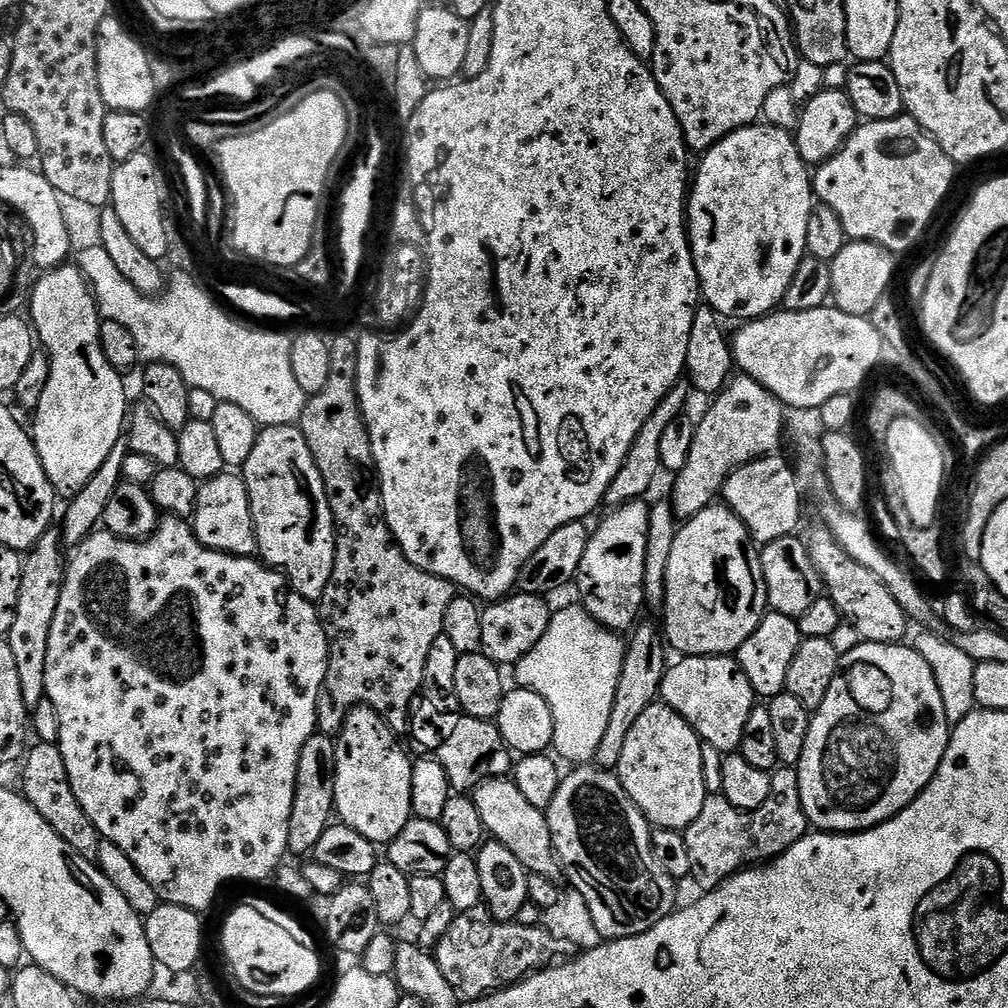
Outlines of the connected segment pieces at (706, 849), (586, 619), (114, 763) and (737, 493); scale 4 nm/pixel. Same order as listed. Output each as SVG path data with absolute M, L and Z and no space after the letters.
M780 766L771 773L770 798L753 812L740 812L723 794L709 795L702 814L682 835L690 858L689 873L700 890L711 890L749 866L776 859L794 842L807 836L810 825L800 797L800 774L795 767Z
M573 602L561 612L553 611L550 626L538 646L514 665L515 683L540 695L549 706L553 716L552 743L561 761L573 760L573 765L580 766L595 757L598 742L606 734L606 722L610 722L610 710L614 710L614 690L618 690L625 647L617 633L601 626Z
M180 518L161 519L156 531L146 540L122 540L114 534L97 530L86 537L71 555L66 564L62 594L58 598L58 610L54 614L54 626L50 626L50 646L46 646L44 695L58 714L58 734L60 735L58 743L62 762L66 762L66 774L70 786L74 790L74 798L78 798L78 806L82 806L86 818L90 818L90 822L101 837L114 846L118 846L118 850L122 850L122 854L126 854L126 858L130 858L130 862L134 862L134 866L138 868L138 874L142 874L142 878L146 878L146 882L160 895L163 903L189 908L192 912L207 913L207 908L215 902L216 895L219 894L223 884L228 884L231 880L264 880L267 876L269 879L276 869L281 867L283 860L280 859L288 852L288 831L296 793L298 758L302 754L302 746L306 746L308 739L317 735L318 709L322 704L324 679L328 673L328 639L324 633L324 626L320 623L317 605L311 600L303 600L297 592L293 592L289 588L288 581L276 569L268 567L259 559L250 556L228 556L225 552L215 552L209 548L203 548L196 541L191 527Z
M780 454L763 456L761 460L750 462L728 475L722 489L722 500L735 512L739 520L748 528L748 535L757 545L763 546L783 536L793 535L800 524L800 492L796 489L796 476L792 468Z

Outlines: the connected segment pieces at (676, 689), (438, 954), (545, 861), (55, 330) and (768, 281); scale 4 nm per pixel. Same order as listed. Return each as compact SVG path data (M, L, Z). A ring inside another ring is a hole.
M684 656L676 665L669 667L662 678L659 699L675 710L688 725L700 735L709 749L717 748L720 754L732 754L742 742L742 730L746 730L746 718L757 707L758 697L752 683L740 668L739 659L726 656Z
M484 906L453 915L450 930L442 934L434 949L434 955L438 962L438 970L442 970L442 978L450 982L450 986L461 1001L475 1002L484 996L491 996L494 992L503 992L504 989L512 987L527 976L533 976L535 972L543 972L544 969L553 967L557 961L569 955L569 944L558 941L543 926L535 924L535 928L532 924L520 923L499 923L492 919Z
M515 779L486 780L475 788L471 797L478 806L478 814L482 814L485 833L493 841L510 850L528 874L549 878L557 875L556 851L550 838L548 817L541 809L530 806L530 802L526 802L526 798L522 798Z
M61 266L54 268L43 273L44 276L36 284L36 289L32 292L32 316L30 315L31 323L34 325L34 332L37 339L42 342L41 347L47 351L48 360L51 362L50 378L47 379L46 389L42 392L42 399L37 406L33 415L34 426L32 425L32 437L35 442L35 448L38 450L39 460L46 472L47 480L50 482L52 488L55 490L59 499L69 500L76 496L78 490L82 490L86 483L90 482L90 478L94 476L98 467L102 466L103 462L106 462L107 455L121 440L128 417L127 402L128 396L126 394L126 386L123 382L125 380L121 373L118 373L112 366L110 366L109 360L105 356L103 336L100 334L100 326L102 318L99 314L99 308L96 304L95 297L92 294L92 285L84 279L83 274L80 273L79 267Z
M767 122L747 124L739 128L737 132L731 132L726 138L722 138L715 146L708 149L699 157L700 169L695 169L694 179L690 184L690 195L686 200L686 227L688 229L688 243L692 245L692 261L698 270L700 279L700 291L707 307L714 309L716 315L728 317L737 322L755 321L760 317L777 311L783 305L784 295L794 279L794 270L804 260L808 247L806 246L806 226L810 222L810 214L814 207L814 189L809 165L798 154L795 135L786 129L778 129Z

